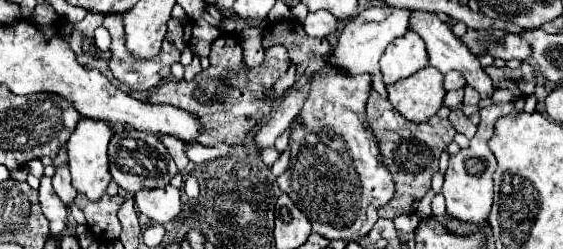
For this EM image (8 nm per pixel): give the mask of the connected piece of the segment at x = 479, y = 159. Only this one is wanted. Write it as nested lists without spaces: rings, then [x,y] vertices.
[[[493,103],[489,107],[481,109],[481,121],[477,125],[477,133],[471,139],[471,145],[467,149],[461,149],[455,157],[449,159],[449,167],[445,173],[443,183],[443,195],[447,201],[447,213],[459,221],[465,223],[477,223],[483,225],[487,221],[487,215],[491,211],[491,197],[493,197],[493,175],[497,171],[495,155],[487,147],[491,135],[495,133],[495,123],[513,111],[513,103]]]

